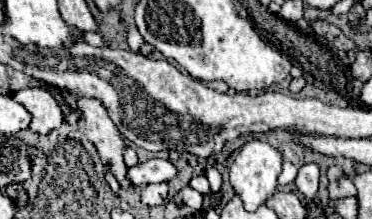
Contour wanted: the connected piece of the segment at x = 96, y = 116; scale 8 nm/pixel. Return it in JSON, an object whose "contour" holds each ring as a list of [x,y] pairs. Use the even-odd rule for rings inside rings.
{"contour":[[[69,91],[69,95],[77,101],[77,109],[83,113],[85,135],[95,145],[99,157],[111,163],[111,171],[117,177],[121,187],[131,187],[131,183],[127,183],[127,177],[125,177],[127,167],[123,163],[125,139],[119,133],[117,125],[111,121],[103,103],[95,97],[85,97],[75,91]]]}

